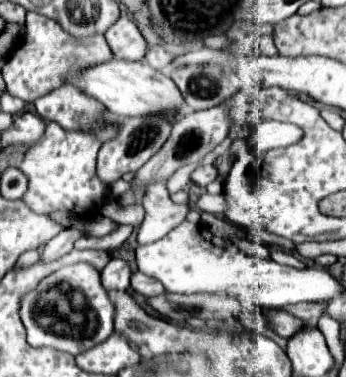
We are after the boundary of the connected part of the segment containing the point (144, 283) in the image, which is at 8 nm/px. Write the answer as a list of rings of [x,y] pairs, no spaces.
[[[134,272],[132,274],[132,288],[138,292],[138,294],[142,294],[142,296],[158,296],[158,294],[162,294],[164,292],[164,286],[156,280],[156,278],[150,278],[150,276],[146,276],[146,274],[142,274],[142,272]]]

